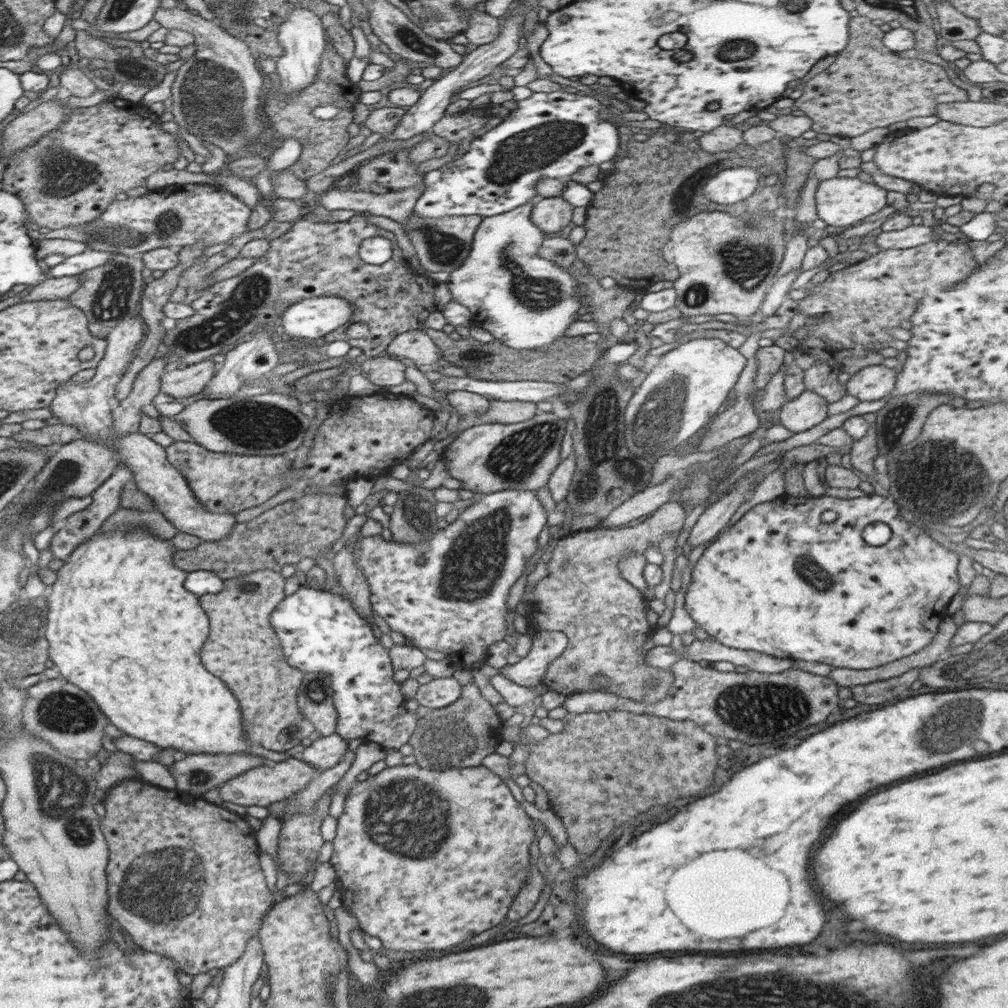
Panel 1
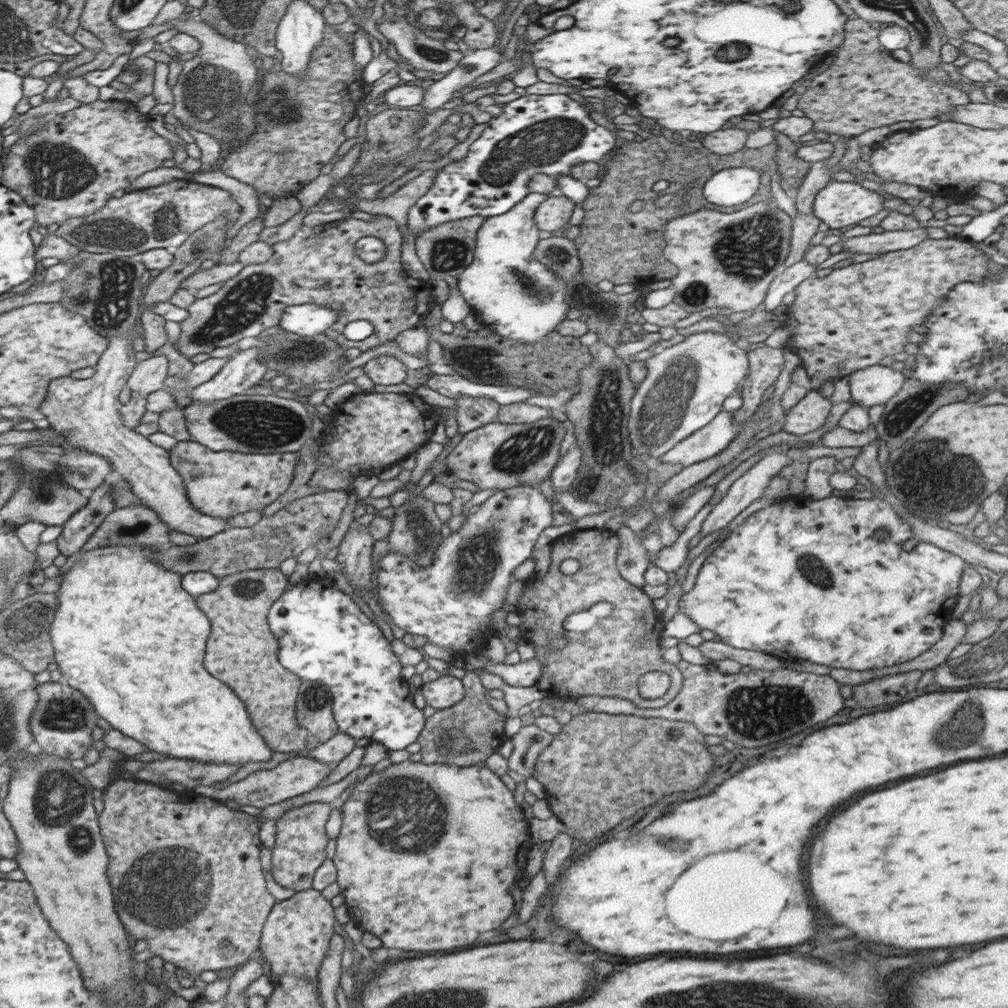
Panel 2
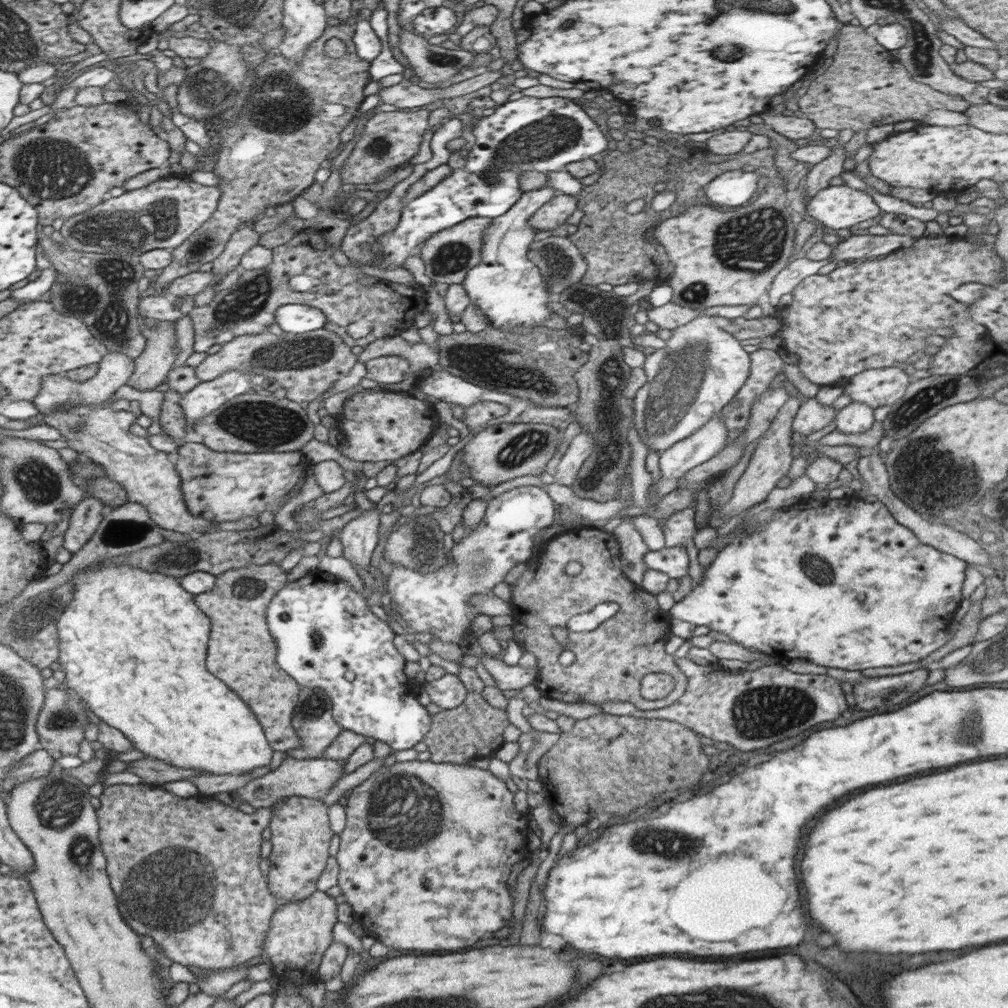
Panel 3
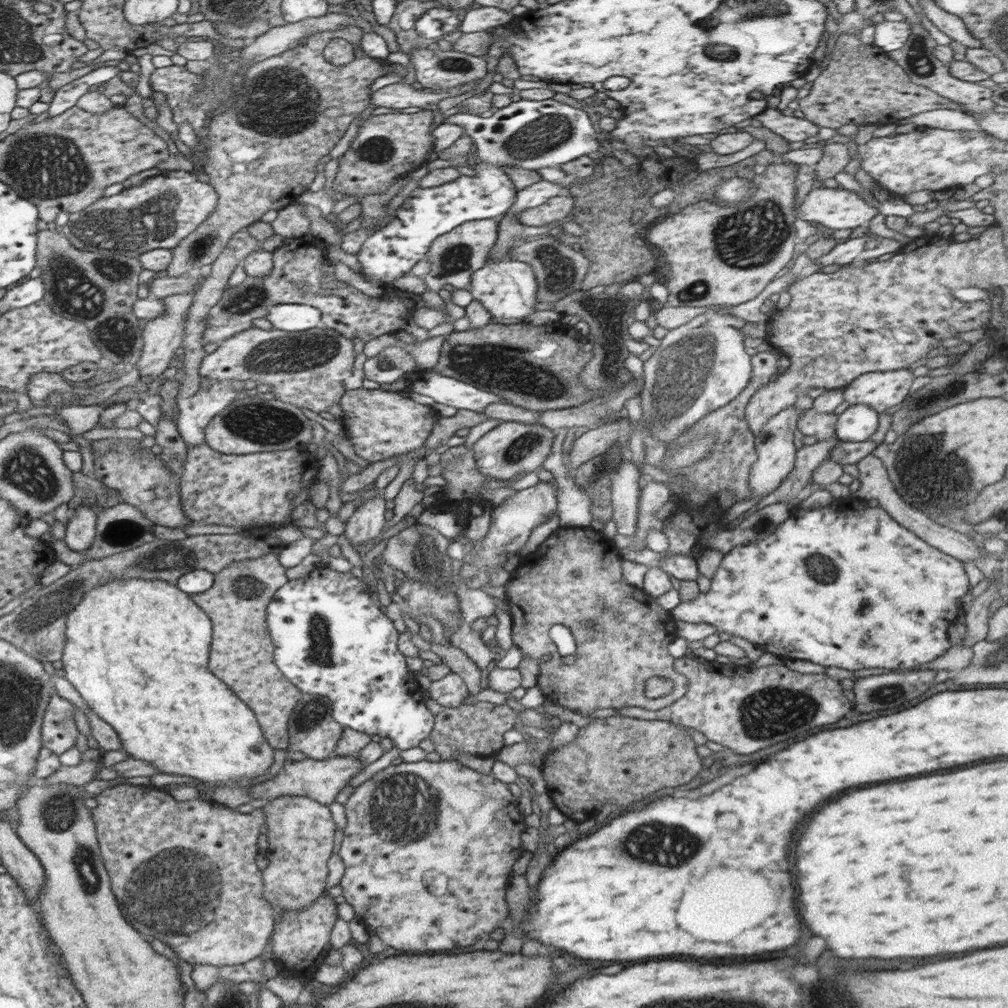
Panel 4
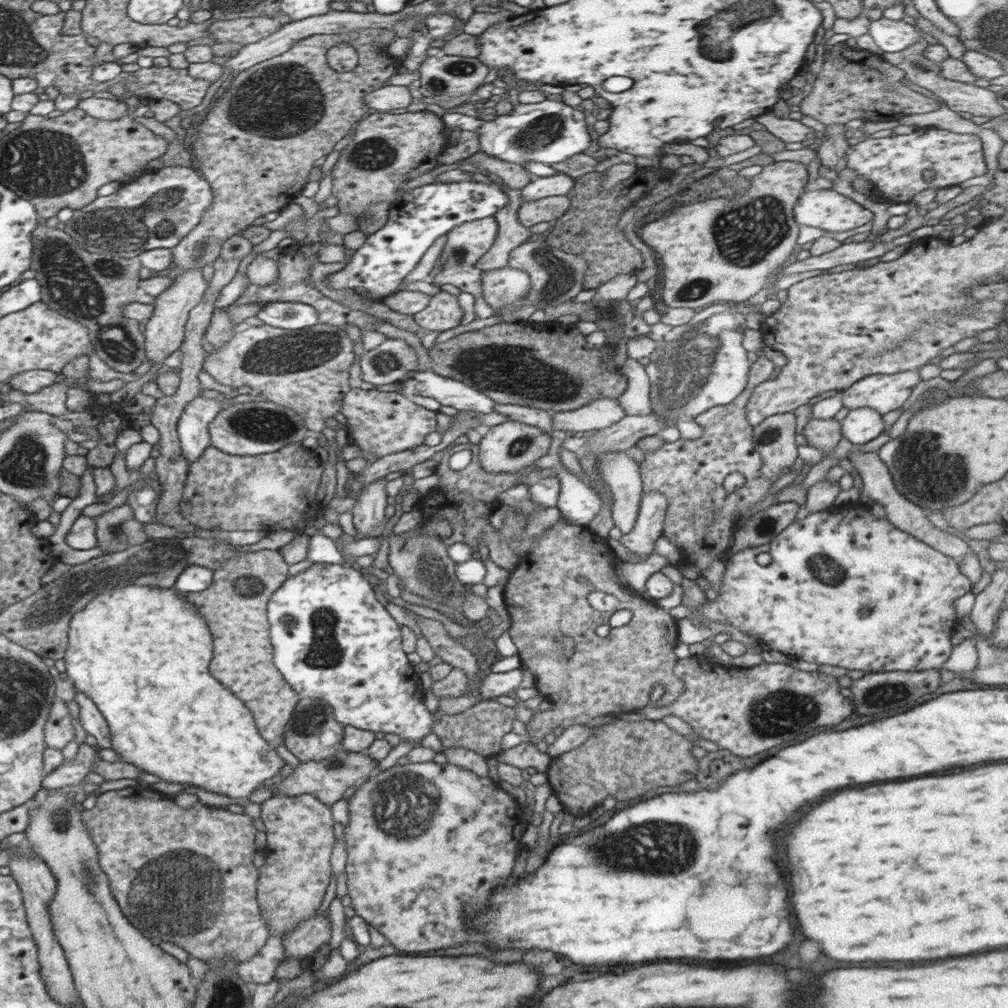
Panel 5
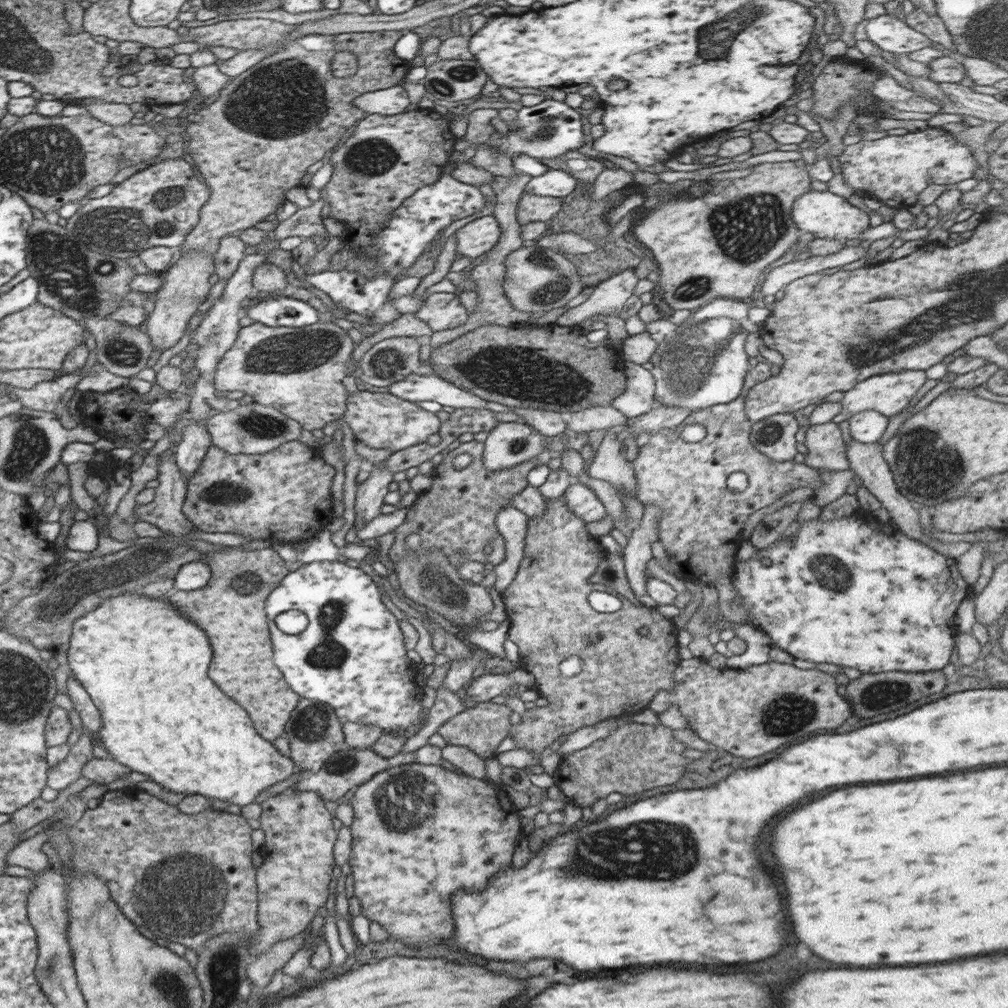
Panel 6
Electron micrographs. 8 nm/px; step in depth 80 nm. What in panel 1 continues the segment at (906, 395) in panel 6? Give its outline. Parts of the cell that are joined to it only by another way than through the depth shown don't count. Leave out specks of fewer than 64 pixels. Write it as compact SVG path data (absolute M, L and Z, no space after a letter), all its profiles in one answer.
M867 365L851 374L847 383L847 394L856 396L861 402L875 402L886 398L895 390L897 372L884 365Z

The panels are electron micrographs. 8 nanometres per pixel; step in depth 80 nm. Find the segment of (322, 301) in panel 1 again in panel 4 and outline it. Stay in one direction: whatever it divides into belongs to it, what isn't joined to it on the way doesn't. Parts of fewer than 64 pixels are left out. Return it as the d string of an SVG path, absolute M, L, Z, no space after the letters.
M275 304L268 309L265 318L286 332L302 332L324 324L321 310L307 304Z

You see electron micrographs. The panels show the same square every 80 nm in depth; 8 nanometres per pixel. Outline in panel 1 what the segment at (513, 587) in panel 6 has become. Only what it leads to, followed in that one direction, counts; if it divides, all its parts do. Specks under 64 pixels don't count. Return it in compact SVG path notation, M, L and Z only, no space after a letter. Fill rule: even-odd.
M668 502L666 504L663 504L660 508L657 508L651 515L649 518L647 518L645 521L637 524L637 525L633 525L630 527L627 526L622 526L622 527L613 527L612 529L603 529L603 528L592 528L591 530L588 531L578 531L578 532L574 532L572 534L568 534L567 536L560 538L559 541L556 543L556 547L554 548L553 552L552 552L552 558L550 558L550 560L547 563L547 570L548 570L548 575L544 578L542 578L540 581L538 581L538 583L531 589L532 592L534 593L534 598L533 601L531 602L531 604L529 605L530 607L530 625L529 625L529 629L531 631L530 634L534 634L536 635L536 633L540 633L542 631L549 631L549 632L557 632L557 631L561 631L564 635L567 636L567 638L570 640L570 644L567 645L566 650L564 650L564 652L562 652L562 654L560 654L560 656L558 656L558 658L556 658L554 660L554 662L550 662L550 666L548 666L548 672L546 672L546 674L544 675L544 678L542 680L542 683L544 685L546 685L548 688L550 688L550 690L552 691L556 691L559 692L560 694L564 694L566 697L568 695L570 695L571 693L576 693L579 691L587 691L587 692L591 692L591 691L598 691L598 690L609 690L610 692L613 692L614 694L619 694L620 696L624 696L626 698L630 698L632 700L638 700L638 701L644 701L646 702L646 704L653 704L653 703L657 703L658 701L662 701L662 699L664 699L664 697L666 697L666 695L668 694L668 691L670 691L670 689L673 687L674 684L674 673L670 672L670 669L667 670L661 670L660 668L653 668L651 666L648 666L648 664L646 664L646 654L649 650L646 650L646 648L644 648L644 644L646 644L647 640L651 640L651 635L652 633L654 633L654 631L656 631L656 629L658 629L657 626L650 626L650 624L648 623L648 620L646 618L646 613L648 608L648 603L644 600L644 597L642 597L642 594L640 594L640 592L638 592L638 589L634 588L627 580L624 580L624 578L622 578L621 575L621 571L619 570L619 566L617 565L618 563L620 563L621 558L629 552L636 552L637 554L641 554L644 555L645 550L650 547L651 545L658 547L658 545L660 544L660 542L662 542L662 539L664 538L665 534L668 534L668 532L679 532L680 529L682 528L682 525L684 524L684 520L687 516L687 513L685 512L685 507L679 502L679 503L673 503L673 502ZM580 616L582 616L582 618L584 618L584 623L582 622L577 622L576 619L580 619ZM595 676L605 676L607 678L607 683L602 687L602 688L598 688L598 690L596 690L596 688L594 688L592 686L592 679ZM654 684L657 684L655 687L652 688L652 686L654 686ZM651 688L651 689L650 689Z

